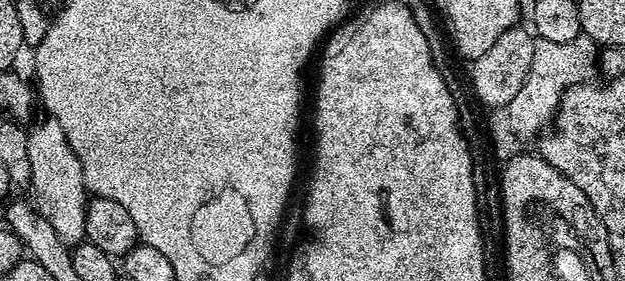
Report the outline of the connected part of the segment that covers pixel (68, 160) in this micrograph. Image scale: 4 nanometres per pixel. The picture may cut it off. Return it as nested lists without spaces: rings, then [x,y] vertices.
[[[56,116],[41,121],[29,129],[27,156],[31,159],[31,179],[28,188],[33,189],[32,204],[47,222],[51,223],[59,238],[68,247],[85,240],[87,227],[87,190],[83,179],[83,167],[79,155],[71,151],[71,143],[63,133],[63,127]]]

